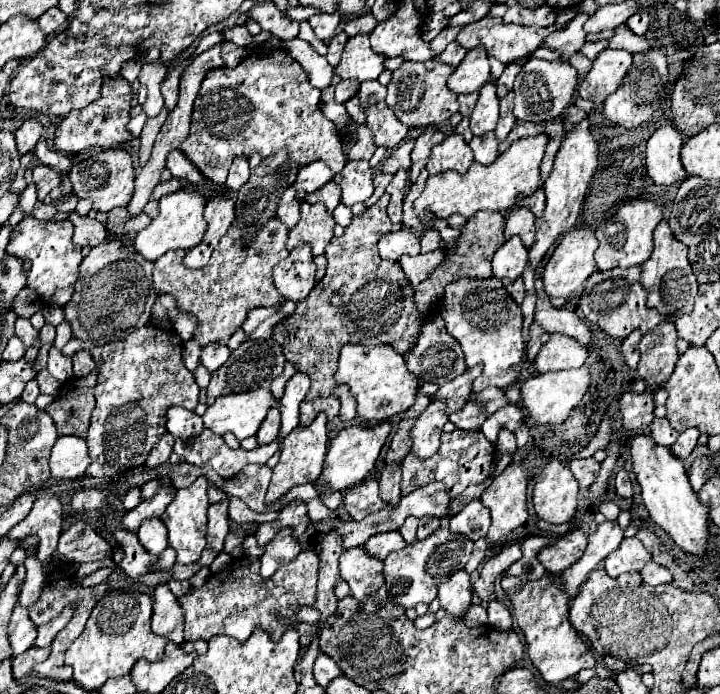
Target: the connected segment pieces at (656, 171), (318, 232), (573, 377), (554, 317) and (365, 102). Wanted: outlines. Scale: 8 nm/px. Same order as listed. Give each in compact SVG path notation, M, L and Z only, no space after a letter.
M660 128L652 134L652 138L646 144L646 168L648 176L656 184L672 186L688 178L686 170L680 162L680 150L682 150L682 136L676 128Z
M302 202L300 206L300 222L290 230L288 238L288 250L292 250L298 242L308 242L312 246L312 254L320 256L324 254L328 242L334 238L334 218L328 214L326 206L320 202L308 204Z
M588 366L576 370L562 370L562 372L548 372L534 378L528 378L522 386L522 404L524 412L532 422L538 424L562 424L570 412L580 404L582 396L590 388L590 370Z
M542 280L536 282L538 290L538 302L536 302L536 322L546 332L560 332L574 340L578 340L582 346L594 346L594 338L590 328L574 314L574 312L562 312L550 304L548 294L542 288Z
M362 82L360 86L360 102L368 114L366 124L374 132L374 144L384 146L388 150L396 148L406 136L408 136L408 126L404 126L394 112L386 106L386 86L380 82Z

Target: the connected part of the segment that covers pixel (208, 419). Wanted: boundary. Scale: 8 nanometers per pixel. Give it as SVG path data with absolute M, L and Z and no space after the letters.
M250 390L216 398L202 418L204 426L214 434L222 436L232 432L238 440L244 440L256 436L272 406L276 406L276 400L270 390Z

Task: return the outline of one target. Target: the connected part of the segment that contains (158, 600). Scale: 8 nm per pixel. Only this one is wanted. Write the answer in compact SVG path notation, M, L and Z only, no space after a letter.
M168 584L156 586L154 590L154 614L152 614L152 632L164 636L176 644L182 644L182 626L184 610L178 604L178 598L170 592Z

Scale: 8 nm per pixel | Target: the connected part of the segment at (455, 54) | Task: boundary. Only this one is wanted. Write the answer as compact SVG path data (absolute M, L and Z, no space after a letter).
M452 42L452 44L448 44L448 46L446 46L446 50L444 50L444 52L442 52L438 58L440 58L442 62L446 62L446 64L458 66L466 54L466 49L462 48L462 46L458 46L456 42Z

